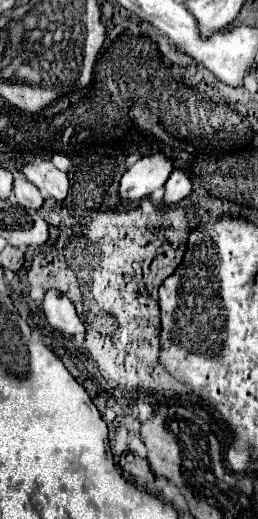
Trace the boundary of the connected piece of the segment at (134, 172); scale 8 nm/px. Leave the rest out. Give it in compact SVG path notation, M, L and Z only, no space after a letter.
M167 154L143 156L123 174L119 186L121 200L141 200L151 196L153 190L165 186L173 168L175 164Z

